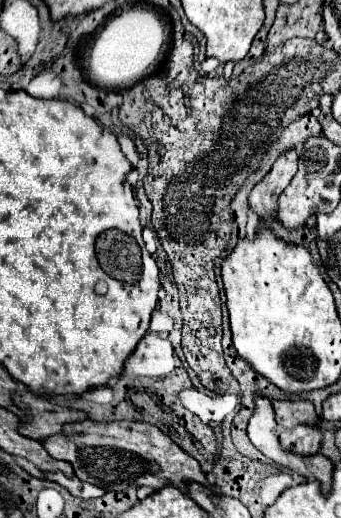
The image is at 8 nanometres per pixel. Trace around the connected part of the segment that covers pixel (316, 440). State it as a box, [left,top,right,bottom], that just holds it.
[279,425,321,455]

